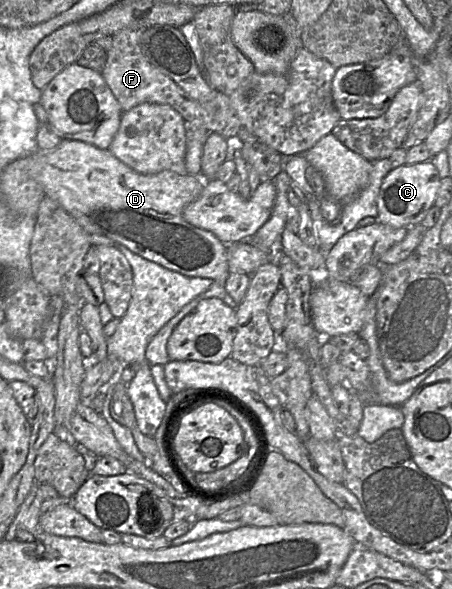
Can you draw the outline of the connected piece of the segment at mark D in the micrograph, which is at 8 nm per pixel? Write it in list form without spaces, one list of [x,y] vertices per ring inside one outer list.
[[[62,140],[55,148],[29,155],[31,161],[28,165],[28,174],[37,181],[44,189],[45,196],[57,201],[90,235],[102,235],[115,243],[119,243],[127,247],[135,254],[146,260],[157,263],[164,268],[178,272],[189,277],[209,278],[214,282],[225,284],[230,272],[228,269],[228,245],[221,242],[212,232],[195,227],[188,223],[183,217],[183,211],[187,205],[199,198],[205,186],[205,179],[199,176],[180,175],[170,170],[164,170],[156,174],[141,174],[116,158],[109,149],[99,149],[91,144],[78,140]]]

